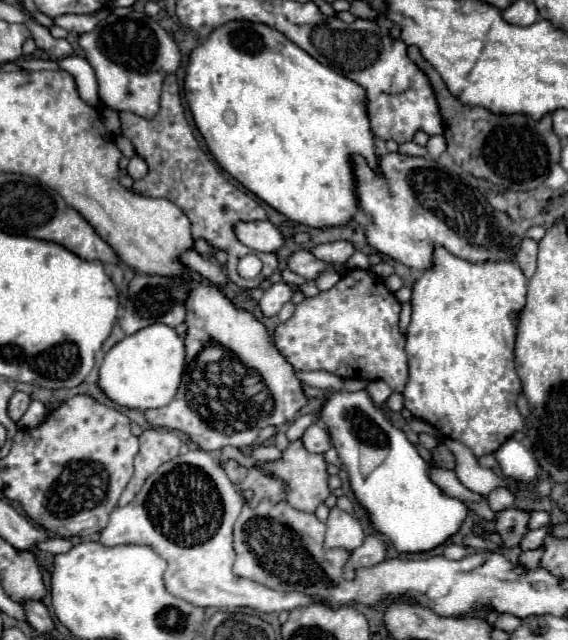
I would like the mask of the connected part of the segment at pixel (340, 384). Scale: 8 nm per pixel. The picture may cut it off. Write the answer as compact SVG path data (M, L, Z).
M296 372L296 378L300 378L304 384L310 384L320 390L342 390L344 388L344 378L330 374L330 372Z

